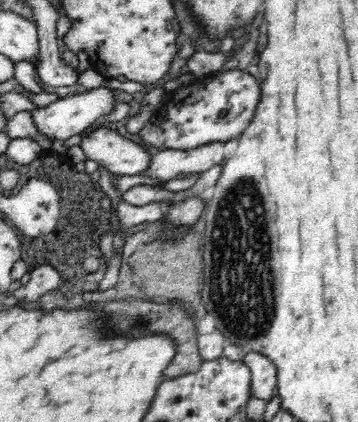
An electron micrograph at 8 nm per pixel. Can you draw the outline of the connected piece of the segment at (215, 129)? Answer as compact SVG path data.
M221 70L210 78L201 79L199 82L180 86L170 91L163 97L163 105L155 114L154 120L149 120L138 132L139 137L146 145L162 149L188 150L195 149L209 143L227 143L231 139L239 137L250 124L254 116L255 108L259 103L261 91L259 84L246 70Z

